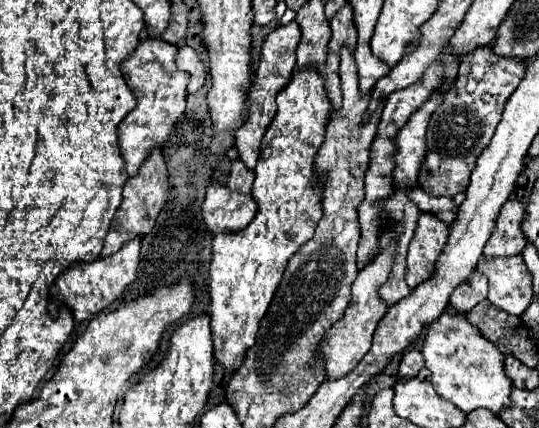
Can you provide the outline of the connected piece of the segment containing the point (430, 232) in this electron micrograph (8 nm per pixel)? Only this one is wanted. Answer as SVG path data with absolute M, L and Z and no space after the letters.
M420 214L414 238L408 246L406 256L406 284L416 288L428 276L432 276L438 256L448 242L448 226L440 222L436 216Z

